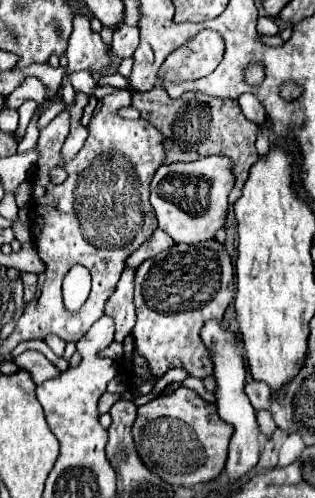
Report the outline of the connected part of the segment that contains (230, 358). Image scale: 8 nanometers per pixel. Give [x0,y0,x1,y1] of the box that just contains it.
[200,319,260,481]

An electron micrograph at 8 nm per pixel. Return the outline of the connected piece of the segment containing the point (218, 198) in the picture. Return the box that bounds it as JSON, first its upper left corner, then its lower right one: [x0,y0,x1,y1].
[150,155,232,243]

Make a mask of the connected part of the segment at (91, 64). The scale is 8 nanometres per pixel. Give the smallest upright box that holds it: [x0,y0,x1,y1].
[60,13,110,73]

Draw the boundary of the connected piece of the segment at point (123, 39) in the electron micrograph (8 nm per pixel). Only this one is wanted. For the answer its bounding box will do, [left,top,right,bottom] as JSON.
[111,23,140,58]

